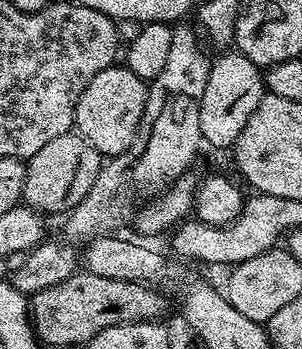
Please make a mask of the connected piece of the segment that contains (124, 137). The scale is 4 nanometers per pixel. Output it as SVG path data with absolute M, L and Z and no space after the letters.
M124 64L104 68L104 72L92 76L76 104L74 124L77 133L103 156L123 154L136 136L140 116L144 116L147 89L147 83L137 78Z

